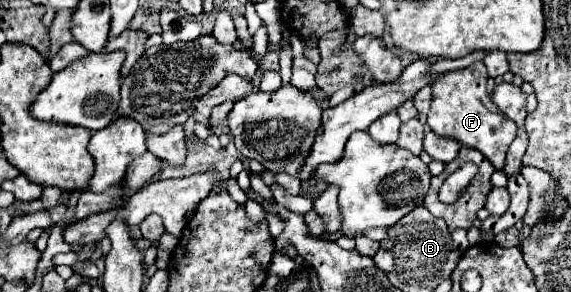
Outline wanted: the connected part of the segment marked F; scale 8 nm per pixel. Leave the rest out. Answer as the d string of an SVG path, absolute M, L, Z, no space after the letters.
M475 62L465 70L447 72L431 88L433 88L433 102L431 102L431 112L427 114L429 128L443 138L457 140L461 146L483 152L483 156L487 156L497 170L503 170L505 152L515 138L515 122L511 122L487 96L485 64Z

